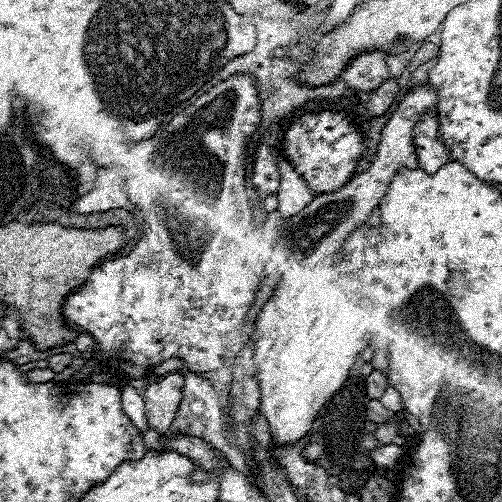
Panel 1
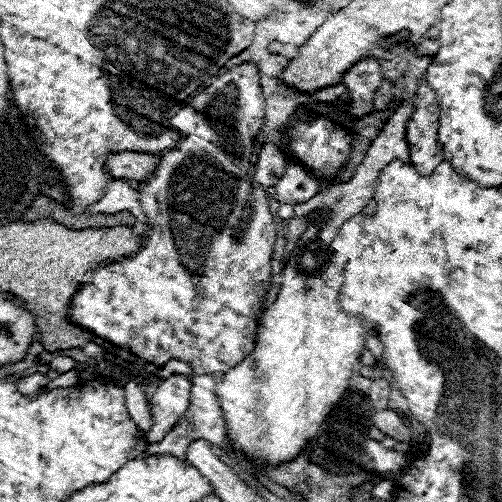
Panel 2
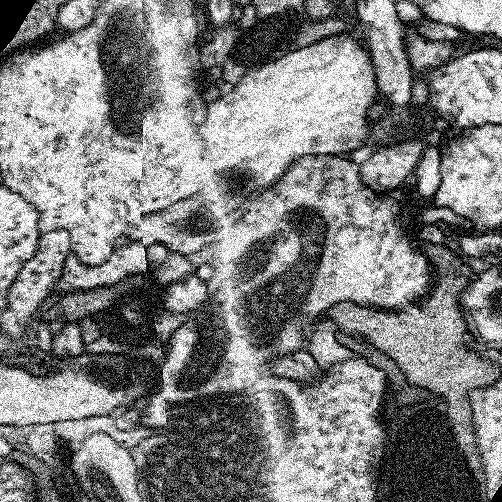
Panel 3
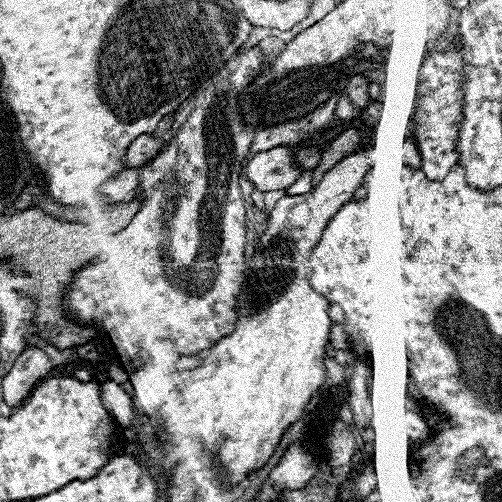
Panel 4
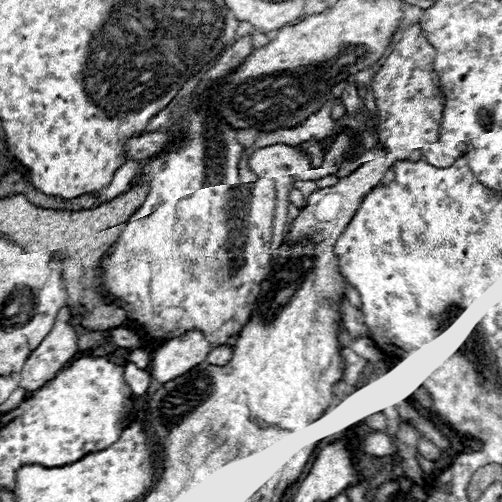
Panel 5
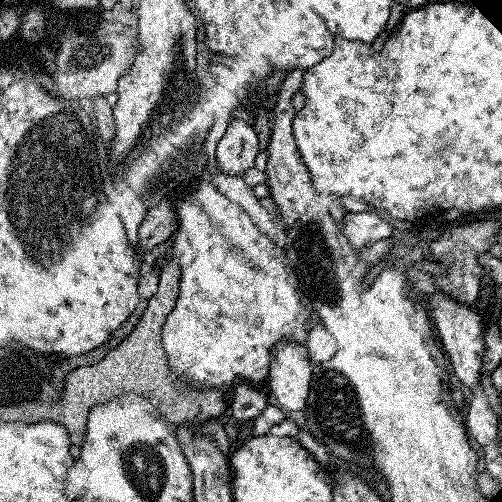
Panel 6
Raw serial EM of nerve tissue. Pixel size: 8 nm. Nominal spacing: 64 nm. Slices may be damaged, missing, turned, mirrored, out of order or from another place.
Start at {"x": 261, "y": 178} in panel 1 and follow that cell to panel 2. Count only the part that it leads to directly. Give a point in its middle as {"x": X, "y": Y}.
{"x": 272, "y": 160}

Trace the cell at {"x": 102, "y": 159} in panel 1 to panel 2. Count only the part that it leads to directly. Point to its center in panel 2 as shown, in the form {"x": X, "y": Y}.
{"x": 128, "y": 165}

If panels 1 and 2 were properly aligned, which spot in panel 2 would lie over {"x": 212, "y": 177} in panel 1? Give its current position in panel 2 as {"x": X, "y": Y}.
{"x": 228, "y": 188}

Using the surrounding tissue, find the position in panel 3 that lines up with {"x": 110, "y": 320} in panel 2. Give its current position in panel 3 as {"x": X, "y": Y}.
{"x": 409, "y": 257}

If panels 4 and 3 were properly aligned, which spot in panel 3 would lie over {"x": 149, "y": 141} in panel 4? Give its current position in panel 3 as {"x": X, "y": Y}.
{"x": 268, "y": 364}

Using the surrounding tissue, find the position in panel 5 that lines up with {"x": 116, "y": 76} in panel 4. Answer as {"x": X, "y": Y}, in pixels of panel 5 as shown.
{"x": 101, "y": 72}

